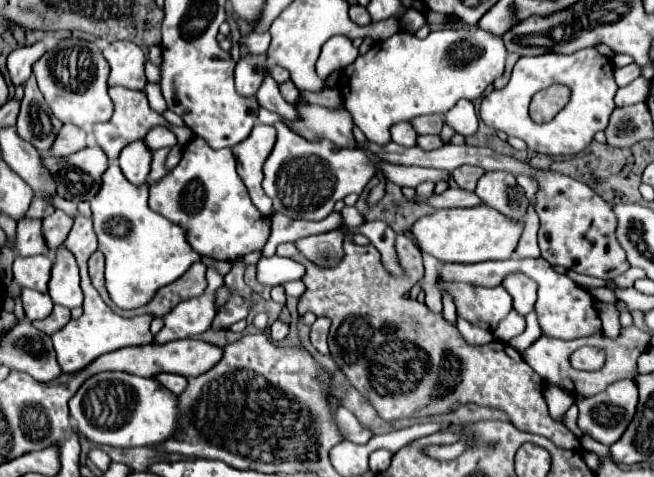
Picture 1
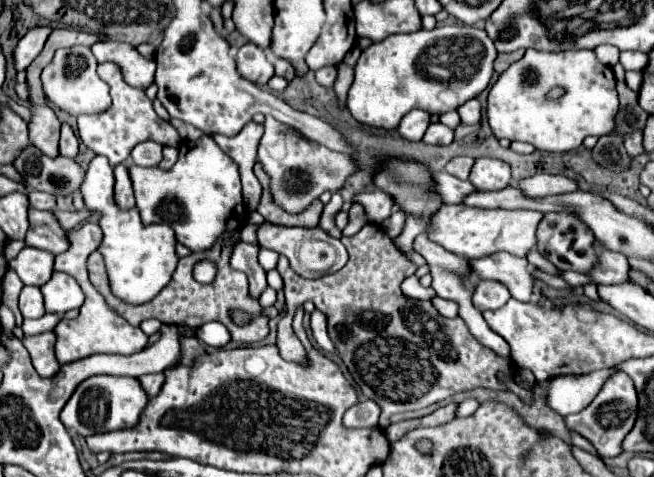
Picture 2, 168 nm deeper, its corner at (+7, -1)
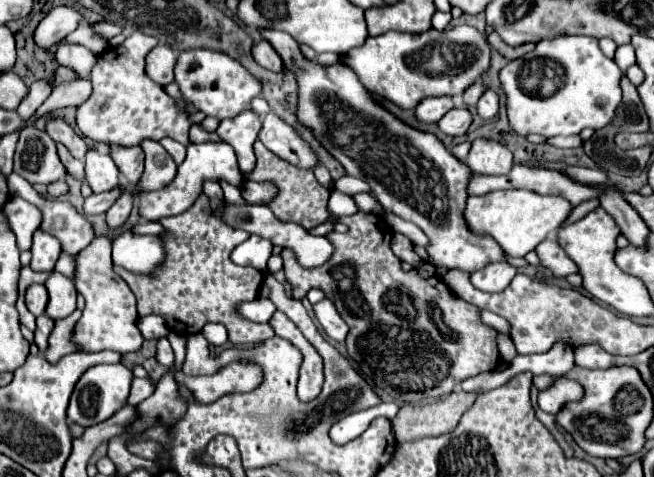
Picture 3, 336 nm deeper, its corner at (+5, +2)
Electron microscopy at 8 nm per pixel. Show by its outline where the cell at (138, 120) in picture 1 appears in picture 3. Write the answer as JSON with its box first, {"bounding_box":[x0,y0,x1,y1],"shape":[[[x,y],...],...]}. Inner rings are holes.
{"bounding_box":[76,31,190,147],"shape":[[[134,31],[122,45],[110,47],[96,57],[96,65],[90,73],[94,93],[82,107],[78,107],[76,113],[78,127],[86,137],[98,143],[114,143],[122,147],[140,145],[140,141],[144,139],[160,141],[164,137],[172,137],[182,145],[190,143],[190,119],[180,111],[180,107],[164,91],[164,87],[156,85],[144,71],[146,55],[158,43],[160,41],[156,37]]]}

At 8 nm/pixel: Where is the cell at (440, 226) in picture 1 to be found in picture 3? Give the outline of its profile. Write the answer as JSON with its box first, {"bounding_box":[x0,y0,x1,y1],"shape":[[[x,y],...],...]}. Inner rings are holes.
{"bounding_box":[464,189,570,257],"shape":[[[500,189],[480,197],[468,197],[464,215],[474,233],[488,233],[498,241],[504,253],[524,257],[528,251],[534,251],[534,247],[552,231],[556,231],[568,219],[570,211],[570,201],[560,195],[540,195],[530,189]]]}

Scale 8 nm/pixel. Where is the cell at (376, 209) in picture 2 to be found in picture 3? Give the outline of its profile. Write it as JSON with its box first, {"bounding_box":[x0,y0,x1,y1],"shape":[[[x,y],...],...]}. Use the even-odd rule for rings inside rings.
{"bounding_box":[334,175,370,195],"shape":[[[344,175],[344,177],[336,179],[336,181],[334,181],[334,189],[342,191],[342,193],[348,193],[348,195],[356,195],[356,193],[360,193],[360,191],[368,191],[368,193],[370,193],[368,183],[364,183],[364,181],[358,179],[358,177],[350,177],[350,175]]]}

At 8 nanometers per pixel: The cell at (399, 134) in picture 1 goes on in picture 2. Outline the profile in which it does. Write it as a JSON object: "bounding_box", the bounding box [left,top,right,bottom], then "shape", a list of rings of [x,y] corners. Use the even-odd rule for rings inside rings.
{"bounding_box":[396,110,430,142],"shape":[[[414,110],[414,112],[406,114],[406,116],[400,120],[400,124],[398,124],[396,130],[400,132],[400,136],[402,136],[404,140],[418,142],[418,140],[422,140],[428,124],[430,124],[430,114],[422,112],[422,110]]]}

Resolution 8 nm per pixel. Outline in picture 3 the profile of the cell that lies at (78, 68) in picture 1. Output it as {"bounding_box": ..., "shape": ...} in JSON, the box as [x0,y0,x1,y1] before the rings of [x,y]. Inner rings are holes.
{"bounding_box":[56,43,96,79],"shape":[[[60,43],[56,49],[56,59],[60,65],[72,67],[80,79],[90,79],[92,65],[96,63],[96,55],[92,51],[74,43]]]}

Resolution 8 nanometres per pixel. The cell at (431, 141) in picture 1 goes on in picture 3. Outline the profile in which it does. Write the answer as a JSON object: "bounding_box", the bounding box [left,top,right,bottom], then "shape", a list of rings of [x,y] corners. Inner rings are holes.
{"bounding_box":[438,107,472,137],"shape":[[[454,107],[438,121],[438,127],[446,135],[456,137],[456,135],[464,135],[468,131],[470,123],[472,123],[472,113],[466,107]]]}

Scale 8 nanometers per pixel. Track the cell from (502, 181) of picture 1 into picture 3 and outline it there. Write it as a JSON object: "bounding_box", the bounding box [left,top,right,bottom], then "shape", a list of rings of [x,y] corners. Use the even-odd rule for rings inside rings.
{"bounding_box":[466,137,512,175],"shape":[[[480,137],[472,141],[466,163],[478,175],[504,175],[512,169],[512,153],[502,143]]]}

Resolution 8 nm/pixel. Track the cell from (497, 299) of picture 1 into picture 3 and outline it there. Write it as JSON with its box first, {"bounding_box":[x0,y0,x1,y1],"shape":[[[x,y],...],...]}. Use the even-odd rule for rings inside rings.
{"bounding_box":[470,261,516,293],"shape":[[[500,261],[500,263],[484,265],[484,269],[480,269],[480,271],[470,275],[470,281],[480,291],[500,293],[500,291],[504,291],[510,285],[514,275],[516,275],[516,267],[512,267],[506,261]]]}

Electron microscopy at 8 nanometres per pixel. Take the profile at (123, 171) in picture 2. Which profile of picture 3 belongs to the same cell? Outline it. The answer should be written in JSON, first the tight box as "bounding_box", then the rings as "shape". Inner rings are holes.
{"bounding_box":[106,189,134,229],"shape":[[[128,189],[126,193],[122,193],[122,197],[120,197],[120,199],[110,207],[110,211],[106,213],[106,223],[108,223],[112,229],[120,229],[120,227],[126,223],[128,215],[130,215],[130,209],[132,209],[132,201],[134,201],[132,195],[134,195],[132,189]]]}

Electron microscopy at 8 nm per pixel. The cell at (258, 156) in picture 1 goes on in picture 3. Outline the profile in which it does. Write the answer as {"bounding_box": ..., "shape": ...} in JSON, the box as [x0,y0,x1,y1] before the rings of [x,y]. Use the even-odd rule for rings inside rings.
{"bounding_box":[216,111,262,173],"shape":[[[244,111],[238,113],[232,119],[224,119],[220,121],[216,133],[234,147],[236,157],[238,157],[238,165],[242,173],[250,173],[256,165],[256,157],[254,157],[254,141],[258,139],[258,133],[262,129],[262,119],[260,115],[256,115],[254,111]]]}

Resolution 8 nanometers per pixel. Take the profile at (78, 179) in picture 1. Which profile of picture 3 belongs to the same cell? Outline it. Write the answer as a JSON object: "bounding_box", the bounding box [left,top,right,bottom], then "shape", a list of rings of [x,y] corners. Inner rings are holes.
{"bounding_box":[14,127,66,185],"shape":[[[24,127],[14,155],[14,171],[26,181],[50,185],[66,177],[66,169],[56,153],[56,143],[36,127]]]}

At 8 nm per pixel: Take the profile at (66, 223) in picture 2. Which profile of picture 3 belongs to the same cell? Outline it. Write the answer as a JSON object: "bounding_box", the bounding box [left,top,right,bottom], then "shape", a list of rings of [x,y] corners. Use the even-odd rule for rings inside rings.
{"bounding_box":[84,185,126,215],"shape":[[[118,185],[116,189],[112,189],[112,191],[108,191],[108,193],[92,193],[86,201],[84,201],[84,209],[86,209],[86,215],[98,215],[98,213],[106,213],[112,205],[114,205],[114,201],[116,201],[116,197],[120,197],[120,193],[124,191],[126,187],[124,185]]]}

